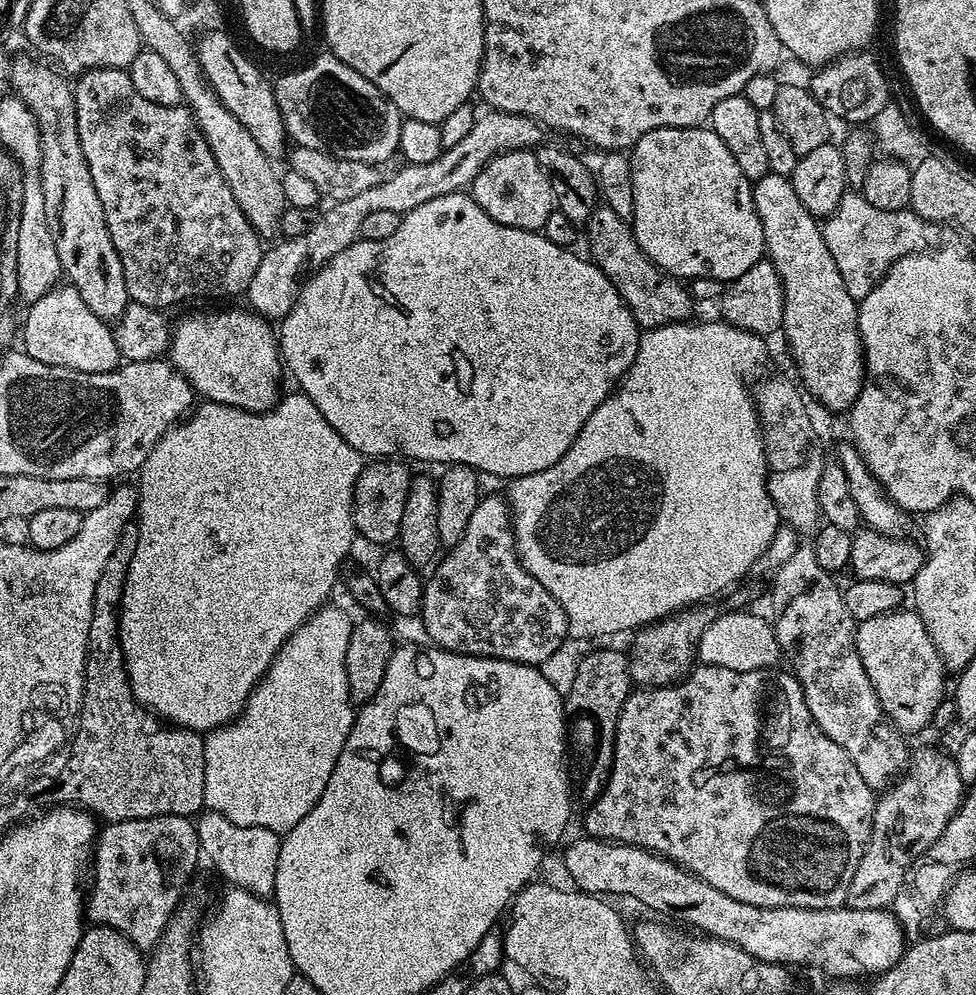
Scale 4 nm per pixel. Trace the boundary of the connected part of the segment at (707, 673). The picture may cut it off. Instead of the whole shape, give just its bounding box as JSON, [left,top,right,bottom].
[584,663,877,908]

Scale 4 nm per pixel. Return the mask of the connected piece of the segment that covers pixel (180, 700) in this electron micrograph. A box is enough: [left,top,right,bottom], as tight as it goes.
[120,390,364,734]

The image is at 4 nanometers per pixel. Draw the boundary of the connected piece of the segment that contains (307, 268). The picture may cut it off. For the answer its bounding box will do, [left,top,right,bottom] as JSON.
[246,224,346,322]

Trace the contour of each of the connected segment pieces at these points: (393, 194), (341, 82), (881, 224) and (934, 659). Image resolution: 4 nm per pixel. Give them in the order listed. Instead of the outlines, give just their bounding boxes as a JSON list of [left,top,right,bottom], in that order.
[[354,110,541,218],[275,54,402,161],[823,190,945,301],[855,610,946,734]]

